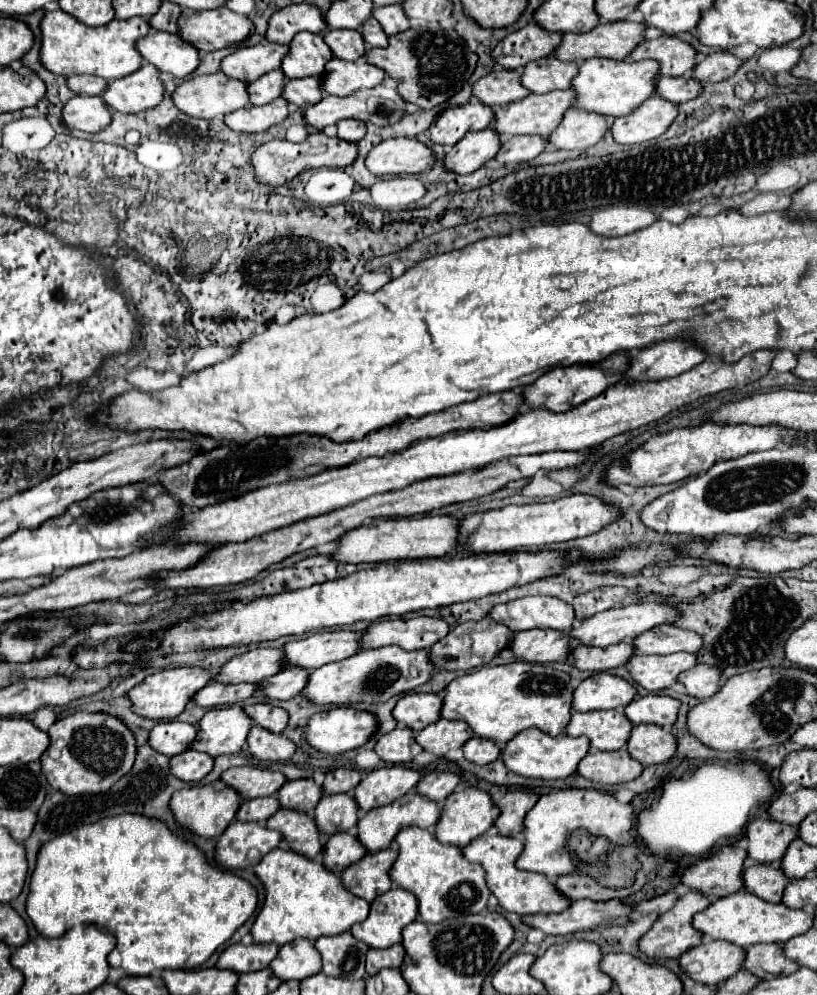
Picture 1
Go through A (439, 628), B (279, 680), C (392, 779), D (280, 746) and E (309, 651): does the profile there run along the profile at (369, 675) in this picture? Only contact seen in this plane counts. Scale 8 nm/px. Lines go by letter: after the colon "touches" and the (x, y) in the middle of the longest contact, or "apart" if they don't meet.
A: touches (397, 646)
B: touches (305, 683)
C: apart
D: apart
E: touches (338, 660)

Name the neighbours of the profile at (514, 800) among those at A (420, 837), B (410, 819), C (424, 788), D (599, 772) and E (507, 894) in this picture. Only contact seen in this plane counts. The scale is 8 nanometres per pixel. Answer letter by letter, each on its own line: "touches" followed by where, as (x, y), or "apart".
A: apart
B: apart
C: apart
D: apart
E: touches (506, 835)

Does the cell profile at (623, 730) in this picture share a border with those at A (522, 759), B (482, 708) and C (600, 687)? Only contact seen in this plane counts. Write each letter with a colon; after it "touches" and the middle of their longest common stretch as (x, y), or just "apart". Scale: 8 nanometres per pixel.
A: touches (580, 736)
B: touches (569, 721)
C: touches (597, 709)

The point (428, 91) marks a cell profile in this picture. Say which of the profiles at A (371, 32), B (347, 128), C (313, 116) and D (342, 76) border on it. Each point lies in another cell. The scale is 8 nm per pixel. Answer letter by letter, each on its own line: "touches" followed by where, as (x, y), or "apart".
A: touches (381, 46)
B: apart
C: touches (397, 88)
D: touches (376, 65)

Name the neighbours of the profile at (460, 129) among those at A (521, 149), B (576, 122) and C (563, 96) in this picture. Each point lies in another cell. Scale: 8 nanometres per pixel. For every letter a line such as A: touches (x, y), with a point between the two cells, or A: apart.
A: apart
B: apart
C: touches (492, 117)

